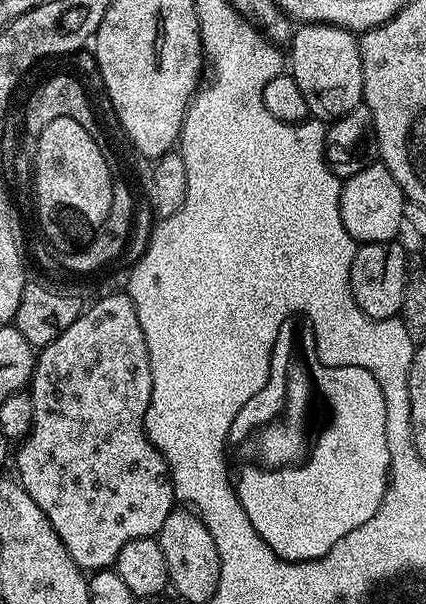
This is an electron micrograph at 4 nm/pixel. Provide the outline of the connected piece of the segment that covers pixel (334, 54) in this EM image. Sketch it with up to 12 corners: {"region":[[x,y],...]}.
{"region":[[301,25],[288,60],[309,113],[331,122],[359,107],[359,39]]}

